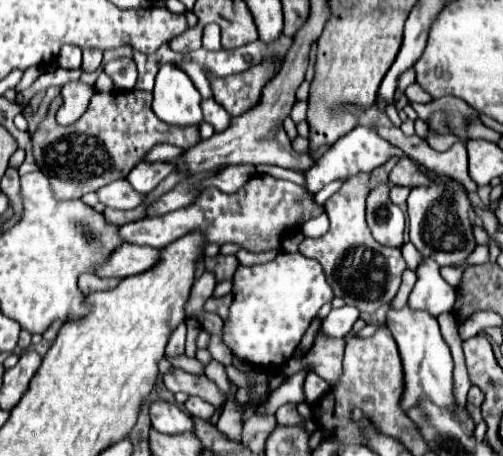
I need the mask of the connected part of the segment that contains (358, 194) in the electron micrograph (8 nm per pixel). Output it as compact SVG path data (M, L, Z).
M371 173L353 175L337 193L327 199L325 207L331 209L329 233L317 239L305 239L299 249L305 257L313 257L321 263L335 297L341 297L347 305L353 305L361 313L371 315L381 305L389 305L393 301L399 291L401 273L407 269L407 263L401 255L401 249L381 247L371 237L371 231L365 223L365 201L371 191L369 175Z

